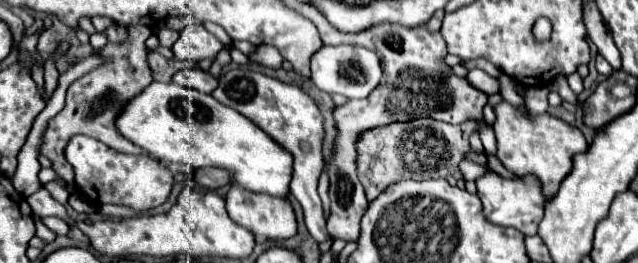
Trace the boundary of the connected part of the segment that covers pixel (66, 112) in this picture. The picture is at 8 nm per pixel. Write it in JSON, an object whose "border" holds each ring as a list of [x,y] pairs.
{"border":[[[124,26],[128,32],[126,42],[114,44],[108,42],[100,54],[110,58],[110,62],[90,70],[88,74],[84,74],[82,78],[74,80],[68,88],[66,94],[66,104],[64,110],[58,112],[46,126],[44,134],[42,134],[42,144],[40,144],[40,154],[44,154],[50,162],[52,162],[52,170],[64,180],[64,182],[72,182],[72,166],[68,166],[68,162],[64,162],[64,146],[68,144],[68,138],[76,136],[76,134],[84,134],[90,138],[96,138],[104,144],[108,144],[110,148],[124,152],[124,154],[144,154],[144,150],[140,150],[138,146],[132,146],[132,142],[128,142],[126,138],[120,138],[120,134],[116,134],[116,114],[120,114],[120,108],[124,106],[124,102],[128,102],[128,98],[134,98],[136,94],[140,94],[140,90],[144,90],[144,86],[148,86],[152,82],[152,74],[146,62],[146,38],[152,34],[148,26]]]}

